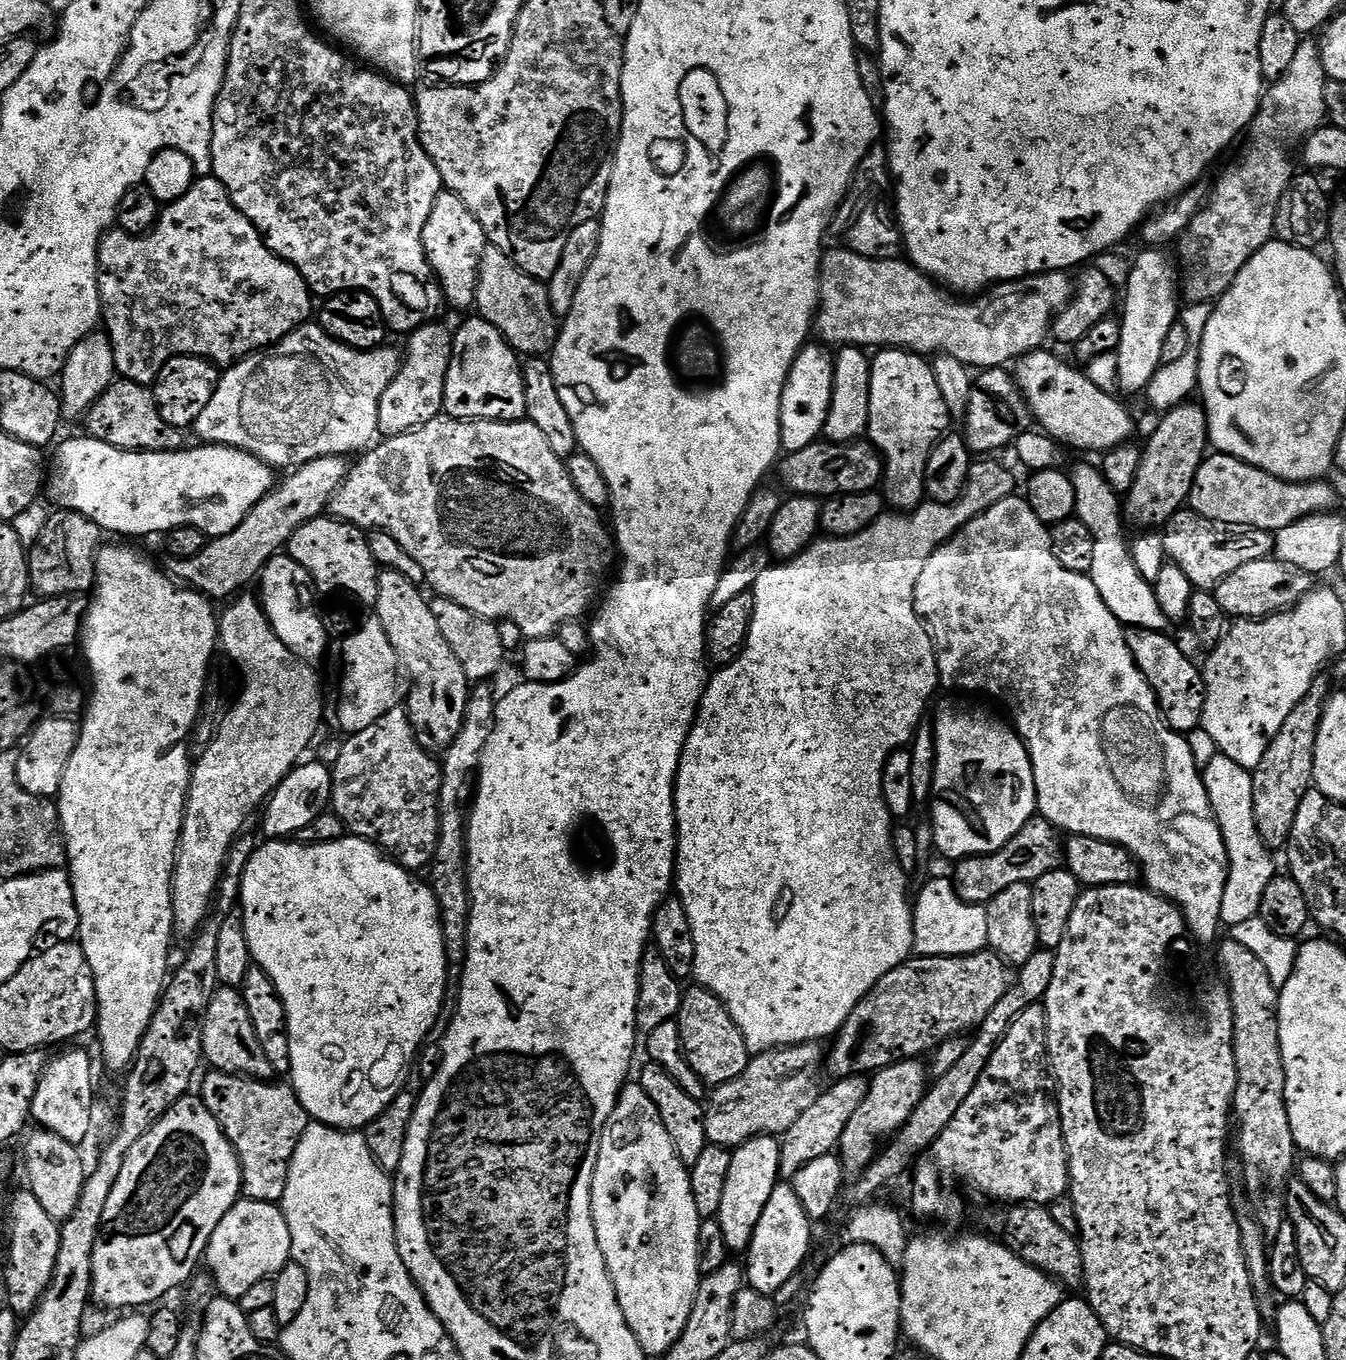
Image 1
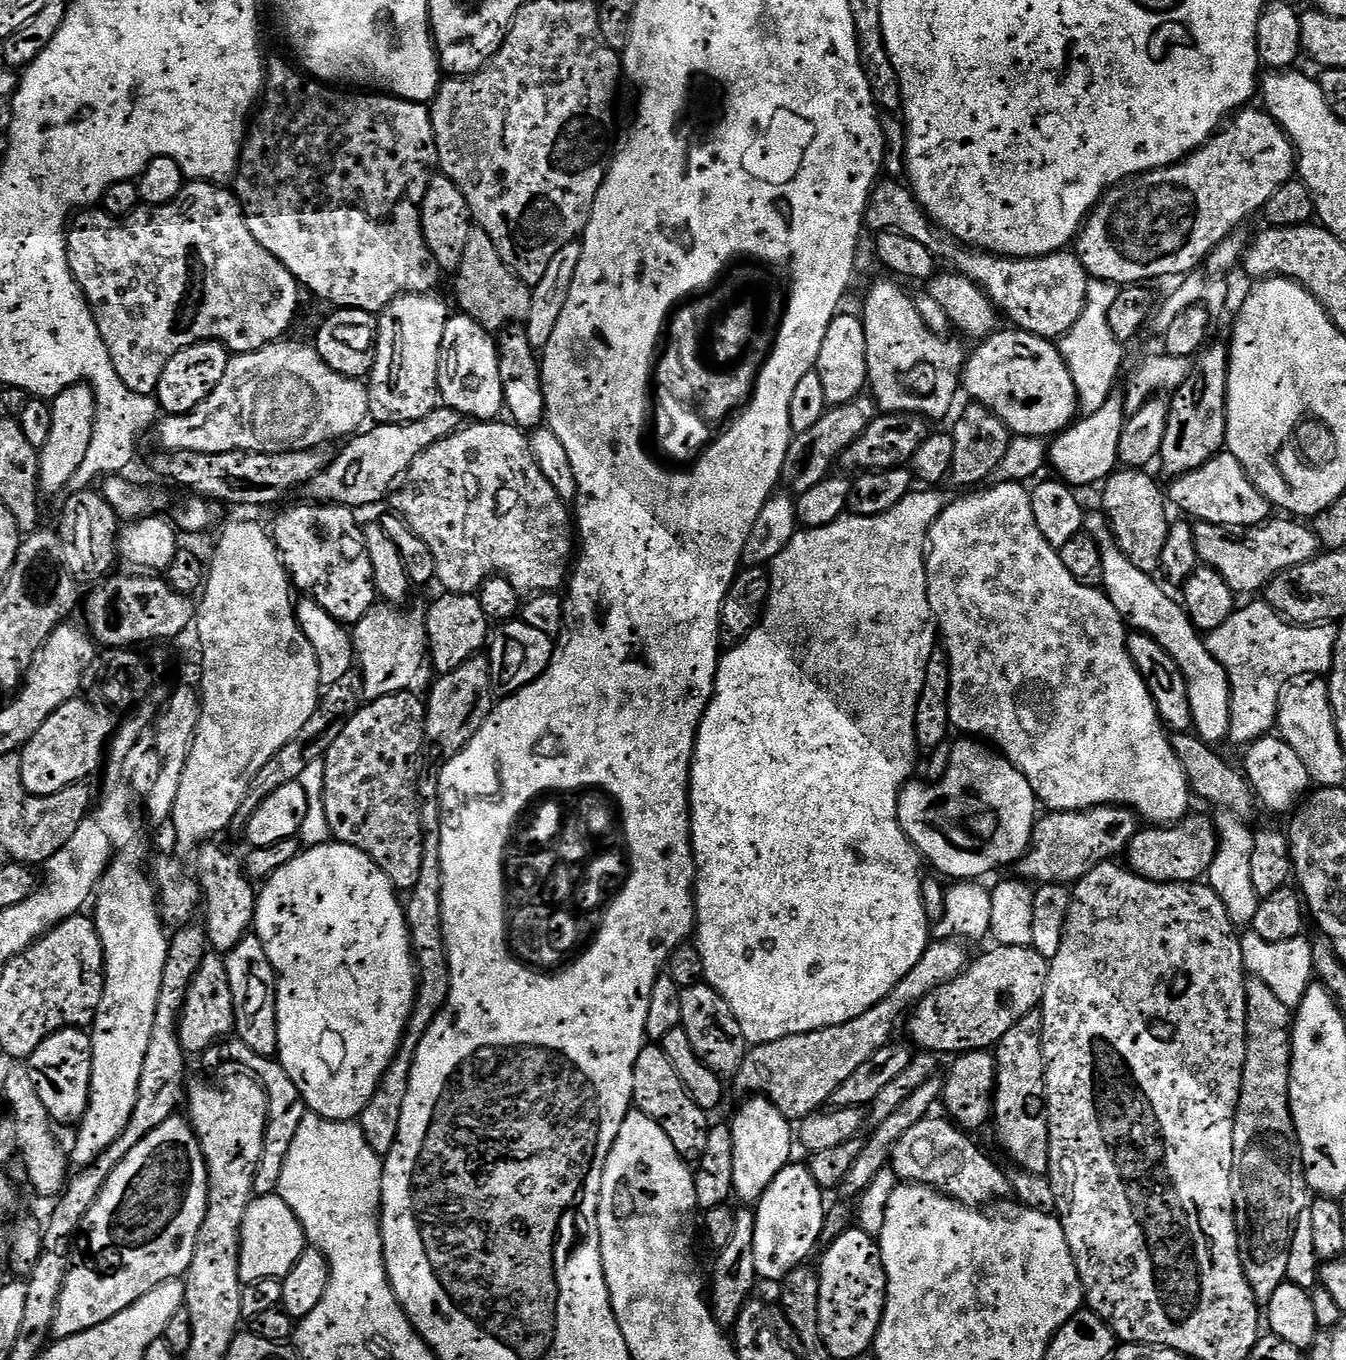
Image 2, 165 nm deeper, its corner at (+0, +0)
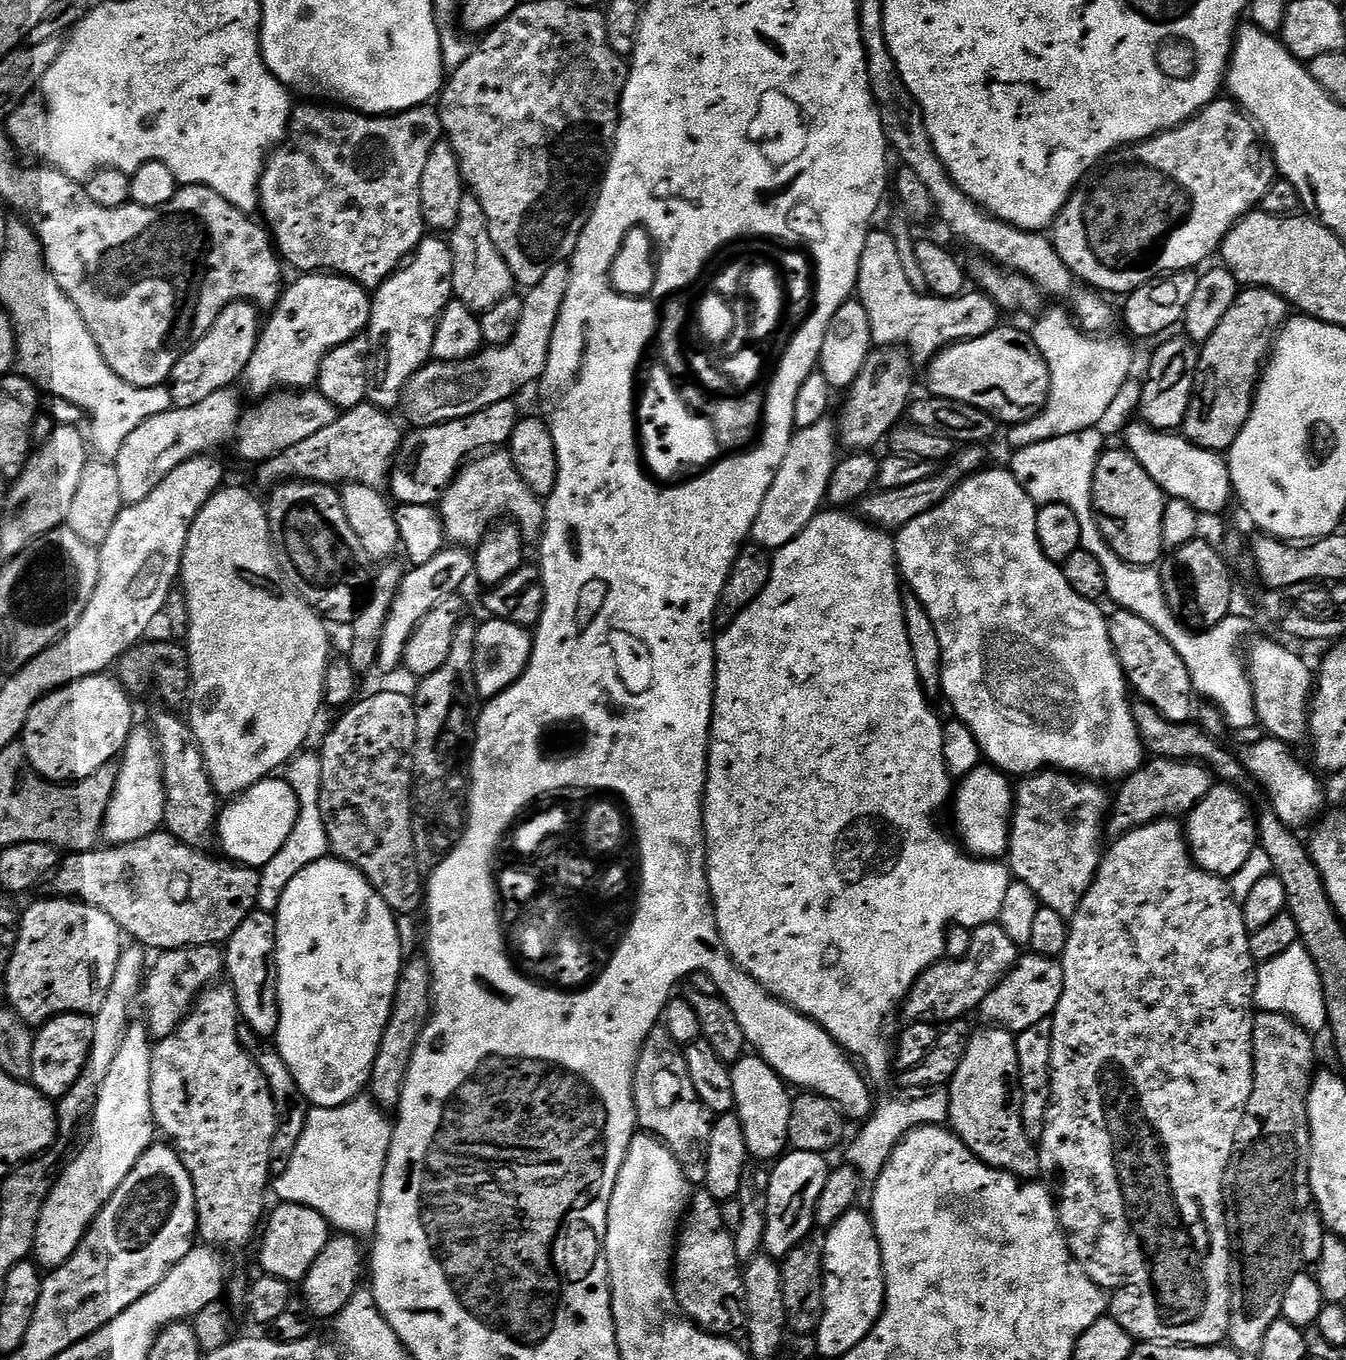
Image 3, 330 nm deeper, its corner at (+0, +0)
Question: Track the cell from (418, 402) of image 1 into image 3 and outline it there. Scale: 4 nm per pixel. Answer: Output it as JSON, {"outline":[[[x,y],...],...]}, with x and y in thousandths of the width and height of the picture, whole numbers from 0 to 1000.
{"outline":[[[318,172],[312,177],[305,190],[279,213],[276,218],[276,235],[272,242],[272,246],[276,251],[273,296],[286,301],[298,299],[300,285],[312,271],[322,264],[324,238],[330,226],[337,219],[337,201],[334,177],[326,173]]]}

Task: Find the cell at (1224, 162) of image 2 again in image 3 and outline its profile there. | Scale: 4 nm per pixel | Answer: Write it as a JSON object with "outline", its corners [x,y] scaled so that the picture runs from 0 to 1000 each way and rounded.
{"outline":[[[904,72],[886,88],[882,88],[880,91],[870,94],[868,97],[862,97],[859,100],[855,100],[854,103],[849,103],[845,106],[836,106],[835,108],[830,109],[828,112],[820,115],[803,132],[796,145],[791,149],[790,154],[785,158],[780,168],[780,176],[785,182],[785,185],[789,190],[789,193],[792,193],[792,196],[796,199],[796,202],[799,204],[800,207],[805,207],[808,211],[816,213],[820,216],[827,216],[826,215],[837,216],[842,214],[845,210],[848,210],[851,207],[858,206],[860,203],[869,200],[891,198],[890,196],[894,191],[899,190],[900,188],[903,189],[906,186],[906,181],[909,179],[912,170],[935,151],[941,140],[944,140],[944,137],[949,131],[947,117],[941,108],[934,92],[925,85],[921,76],[912,72]]]}

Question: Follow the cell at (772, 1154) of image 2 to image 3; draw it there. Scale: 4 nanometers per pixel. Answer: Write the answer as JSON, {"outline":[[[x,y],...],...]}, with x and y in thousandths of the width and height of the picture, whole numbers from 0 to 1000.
{"outline":[[[554,775],[551,779],[548,779],[543,783],[543,787],[547,808],[545,818],[551,825],[556,851],[562,854],[576,854],[586,843],[585,832],[589,810],[589,807],[585,806],[586,798],[580,794],[579,790],[566,777],[561,775]]]}

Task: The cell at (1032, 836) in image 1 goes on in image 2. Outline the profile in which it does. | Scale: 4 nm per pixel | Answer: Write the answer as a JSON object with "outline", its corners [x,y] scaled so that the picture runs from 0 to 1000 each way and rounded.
{"outline":[[[819,591],[804,597],[779,596],[776,599],[767,608],[767,618],[756,633],[757,643],[770,651],[799,651],[800,647],[807,646],[810,640],[828,633],[845,610],[844,598],[831,591]]]}

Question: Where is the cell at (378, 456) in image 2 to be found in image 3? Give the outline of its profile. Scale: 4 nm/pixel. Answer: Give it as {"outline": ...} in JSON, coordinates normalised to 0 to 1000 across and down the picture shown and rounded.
{"outline":[[[383,293],[367,296],[355,304],[346,307],[337,307],[325,313],[311,315],[299,321],[290,351],[290,365],[294,371],[308,372],[326,371],[330,362],[348,338],[363,332],[371,331],[377,327],[385,308]]]}

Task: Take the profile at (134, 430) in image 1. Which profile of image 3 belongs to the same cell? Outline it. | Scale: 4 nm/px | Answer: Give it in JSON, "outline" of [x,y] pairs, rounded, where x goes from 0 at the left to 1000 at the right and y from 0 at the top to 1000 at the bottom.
{"outline":[[[273,296],[253,302],[245,313],[230,319],[224,325],[210,331],[210,334],[195,339],[190,347],[190,353],[197,360],[208,358],[209,356],[228,354],[255,357],[268,356],[285,360],[289,355],[291,343],[299,326],[299,317],[290,309],[289,304]]]}

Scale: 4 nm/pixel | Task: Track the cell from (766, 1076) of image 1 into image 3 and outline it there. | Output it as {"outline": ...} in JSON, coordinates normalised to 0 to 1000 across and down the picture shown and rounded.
{"outline":[[[743,679],[730,679],[729,682],[723,685],[721,699],[714,706],[702,704],[698,709],[694,709],[688,713],[681,720],[679,725],[675,729],[675,733],[672,735],[670,747],[672,744],[672,751],[680,751],[684,750],[689,753],[696,754],[704,754],[709,750],[717,749],[720,746],[718,744],[724,745],[733,734],[733,731],[736,731],[736,728],[738,728],[741,725],[741,722],[744,722],[744,719],[747,719],[750,713],[755,711],[756,705],[756,696],[747,688],[747,684],[744,684]]]}

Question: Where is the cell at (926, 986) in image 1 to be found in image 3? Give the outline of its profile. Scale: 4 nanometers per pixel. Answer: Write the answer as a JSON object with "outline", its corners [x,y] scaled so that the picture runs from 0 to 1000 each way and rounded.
{"outline":[[[759,702],[755,711],[750,713],[747,719],[744,719],[744,722],[741,722],[741,725],[736,728],[736,731],[733,731],[727,742],[727,747],[731,749],[732,754],[747,756],[748,759],[757,760],[759,757],[765,757],[765,754],[771,754],[771,751],[784,746],[790,724],[790,714],[788,706],[780,703],[763,702]]]}

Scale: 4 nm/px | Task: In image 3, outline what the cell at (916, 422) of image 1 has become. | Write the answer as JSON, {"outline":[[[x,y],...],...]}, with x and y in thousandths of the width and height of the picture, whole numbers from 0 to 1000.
{"outline":[[[657,169],[657,171],[646,170],[639,190],[635,217],[639,224],[643,225],[643,232],[646,234],[649,254],[671,254],[675,257],[675,260],[678,265],[684,269],[689,268],[690,265],[695,263],[696,259],[704,256],[706,253],[714,250],[723,250],[731,247],[733,244],[738,244],[744,235],[744,230],[740,223],[732,215],[727,213],[717,214],[715,216],[710,218],[708,221],[701,221],[698,218],[679,213],[679,210],[676,210],[676,204],[673,204],[673,199],[671,197],[669,191],[667,190],[667,181],[664,178],[662,170],[660,169]]]}

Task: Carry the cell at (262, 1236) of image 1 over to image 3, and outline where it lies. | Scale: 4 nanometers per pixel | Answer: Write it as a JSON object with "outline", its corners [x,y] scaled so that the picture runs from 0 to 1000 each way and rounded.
{"outline":[[[224,885],[204,886],[206,888],[198,892],[198,899],[195,903],[196,913],[193,915],[193,929],[198,938],[210,940],[215,943],[225,942],[226,938],[233,931],[233,925],[239,922],[239,916],[242,916],[245,908],[244,898],[236,893],[236,890],[228,888]]]}

